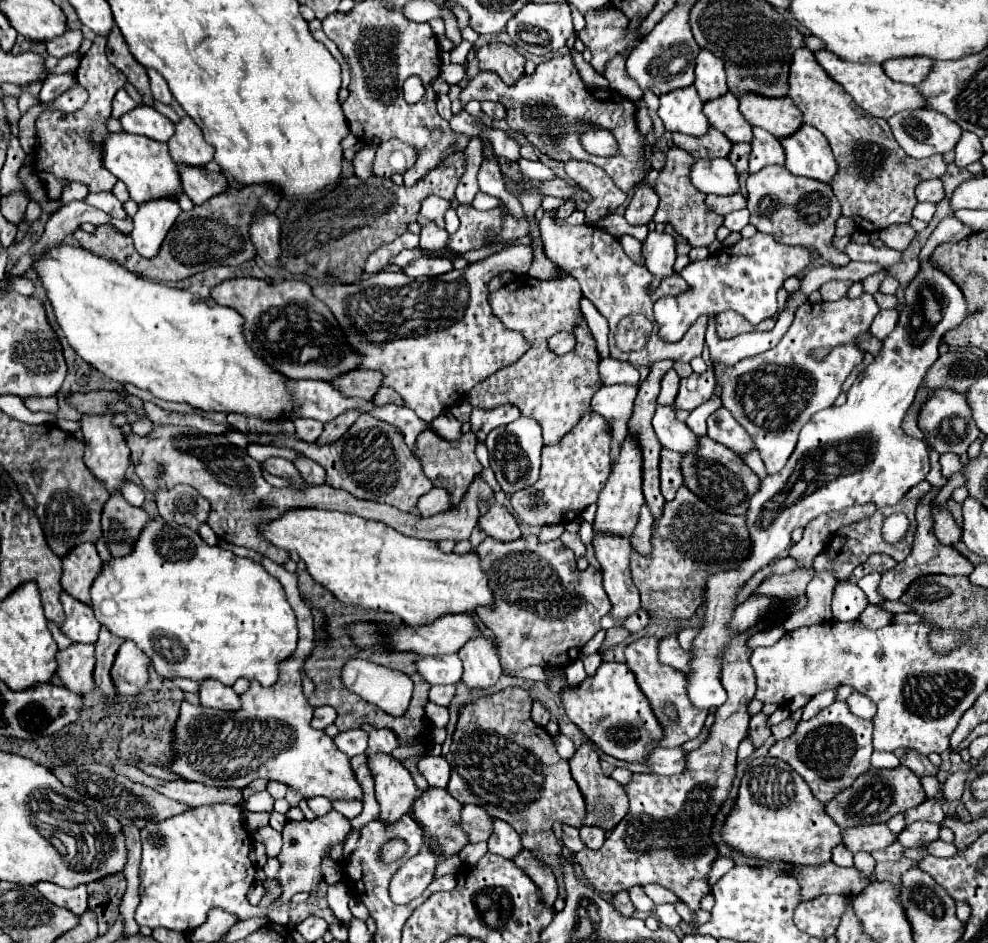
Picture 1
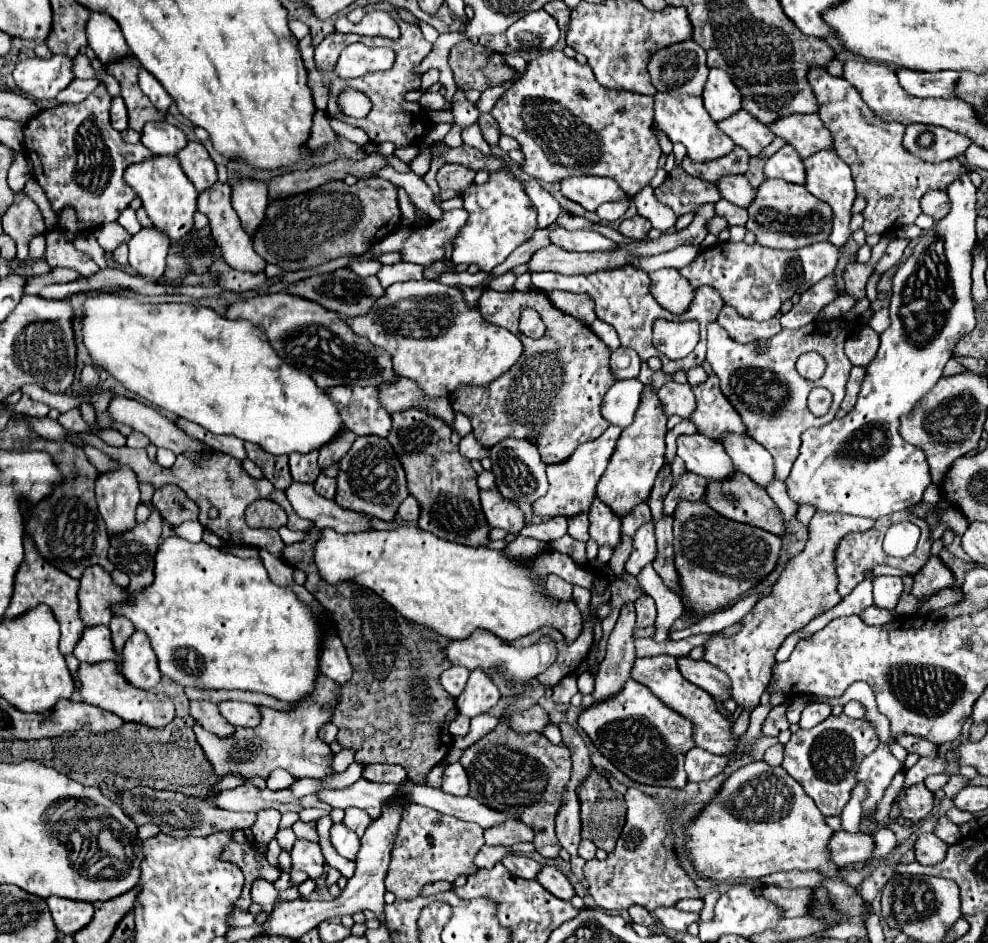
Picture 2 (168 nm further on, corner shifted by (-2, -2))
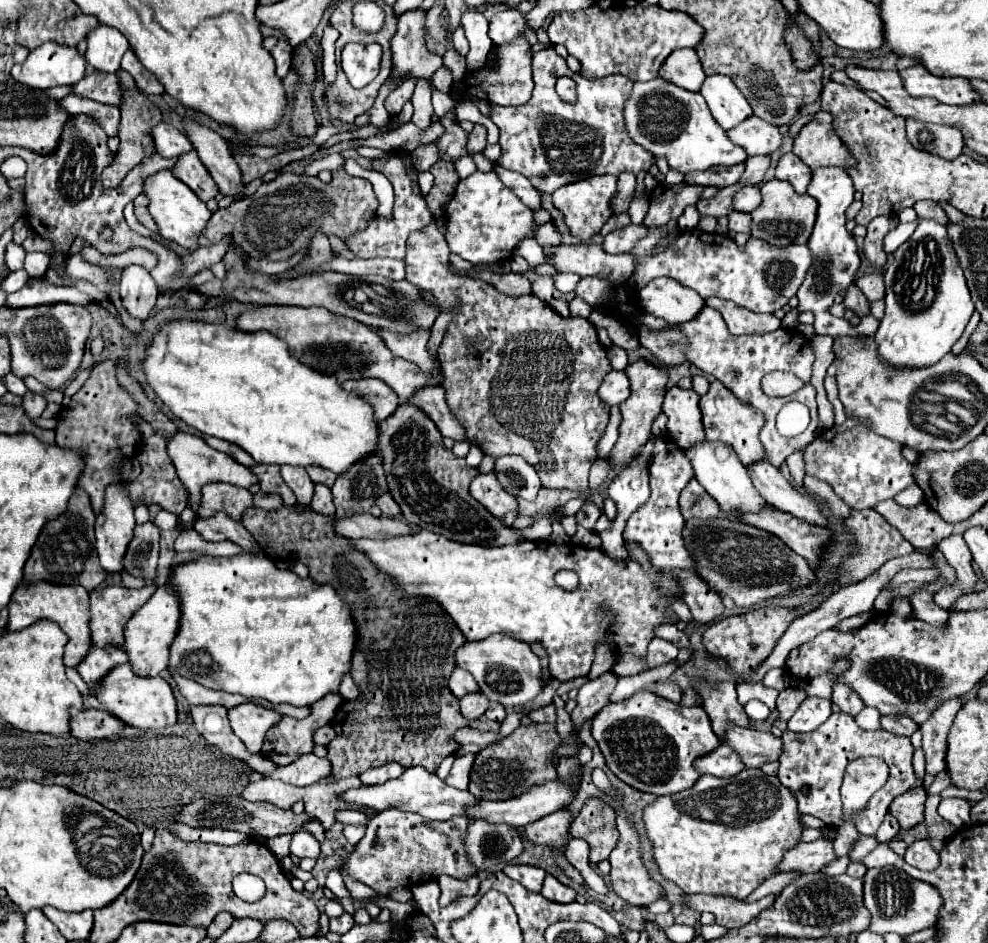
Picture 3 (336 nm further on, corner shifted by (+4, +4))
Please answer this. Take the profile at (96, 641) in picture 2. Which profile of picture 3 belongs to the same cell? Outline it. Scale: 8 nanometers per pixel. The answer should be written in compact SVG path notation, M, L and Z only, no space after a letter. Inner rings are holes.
M90 643L90 649L86 653L86 657L82 657L80 665L78 665L78 673L82 675L82 679L86 683L98 683L102 679L102 673L106 673L106 669L112 669L114 665L126 663L126 651L118 645L104 645L98 647L94 643Z

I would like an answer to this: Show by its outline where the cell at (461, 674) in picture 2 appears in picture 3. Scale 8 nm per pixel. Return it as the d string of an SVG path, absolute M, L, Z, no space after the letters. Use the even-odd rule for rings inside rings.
M456 667L454 673L450 675L448 687L450 687L450 691L452 691L456 697L464 697L466 693L478 691L478 683L474 681L474 677L472 677L470 673L466 673L464 669L460 669L460 667Z

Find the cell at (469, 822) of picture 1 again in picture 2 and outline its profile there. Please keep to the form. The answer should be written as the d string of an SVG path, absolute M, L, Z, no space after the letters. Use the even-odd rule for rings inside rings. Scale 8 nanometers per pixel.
M512 821L512 823L502 823L500 827L492 827L484 831L484 837L486 837L486 845L510 847L520 841L532 841L534 829L522 821Z

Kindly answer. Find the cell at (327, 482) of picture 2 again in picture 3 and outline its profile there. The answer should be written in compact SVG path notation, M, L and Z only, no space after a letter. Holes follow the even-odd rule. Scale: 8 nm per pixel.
M314 485L314 497L312 497L310 507L312 507L312 511L322 513L322 515L334 513L334 503L332 503L330 487L326 487L326 485Z

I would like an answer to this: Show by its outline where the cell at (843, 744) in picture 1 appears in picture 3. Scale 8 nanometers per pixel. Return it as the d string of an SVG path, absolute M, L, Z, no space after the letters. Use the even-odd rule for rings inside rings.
M832 713L828 721L824 721L818 729L810 733L794 733L794 731L784 731L782 733L782 755L780 755L780 769L778 769L778 779L782 785L790 787L796 797L798 797L798 811L804 815L814 815L820 817L828 827L838 827L842 821L842 803L840 803L840 785L844 777L844 769L850 761L866 755L876 755L886 761L890 767L890 777L886 785L880 789L880 807L870 811L870 817L864 819L864 813L858 823L858 831L862 835L874 835L876 829L880 827L884 815L888 813L888 807L894 797L902 795L908 789L914 789L922 785L922 781L914 775L912 769L912 745L908 737L898 737L892 735L884 729L880 731L864 731L856 725L854 717L848 713ZM870 819L870 827L866 827ZM870 829L870 831L866 831Z

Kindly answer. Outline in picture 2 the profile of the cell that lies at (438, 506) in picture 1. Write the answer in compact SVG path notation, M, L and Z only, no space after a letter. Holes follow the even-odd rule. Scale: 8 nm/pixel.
M406 497L402 503L400 503L400 507L398 507L398 517L402 519L402 521L418 521L418 515L420 515L420 507L416 505L416 499L412 499L412 497Z

